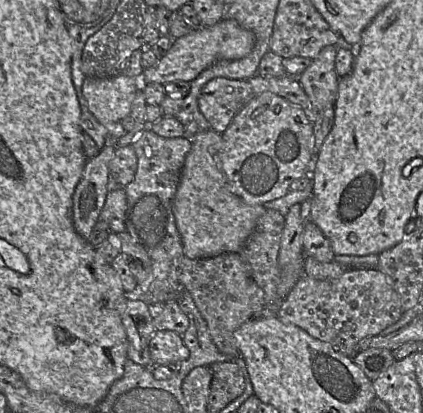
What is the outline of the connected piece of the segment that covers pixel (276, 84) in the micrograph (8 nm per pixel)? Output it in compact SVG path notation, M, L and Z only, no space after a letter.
M256 74L247 81L255 95L263 92L272 92L290 103L300 106L309 115L310 100L299 83L299 76L264 77Z

